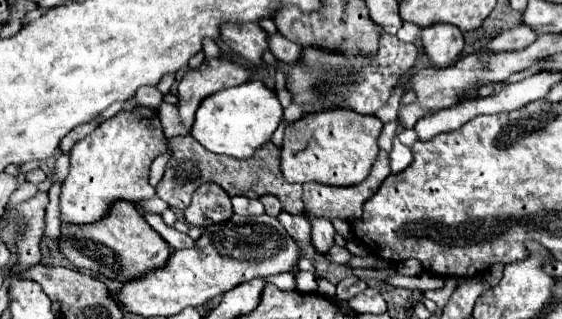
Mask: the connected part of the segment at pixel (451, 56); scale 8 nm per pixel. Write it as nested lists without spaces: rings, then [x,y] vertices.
[[[434,24],[422,30],[422,44],[428,60],[438,68],[446,68],[458,60],[464,36],[452,24]]]

